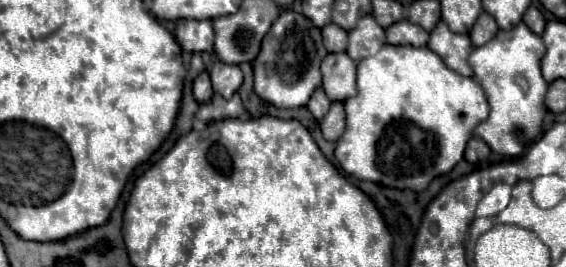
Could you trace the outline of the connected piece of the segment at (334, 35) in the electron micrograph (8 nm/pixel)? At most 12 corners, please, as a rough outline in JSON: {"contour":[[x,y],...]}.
{"contour":[[337,24],[323,28],[323,44],[331,54],[347,50],[347,32]]}

